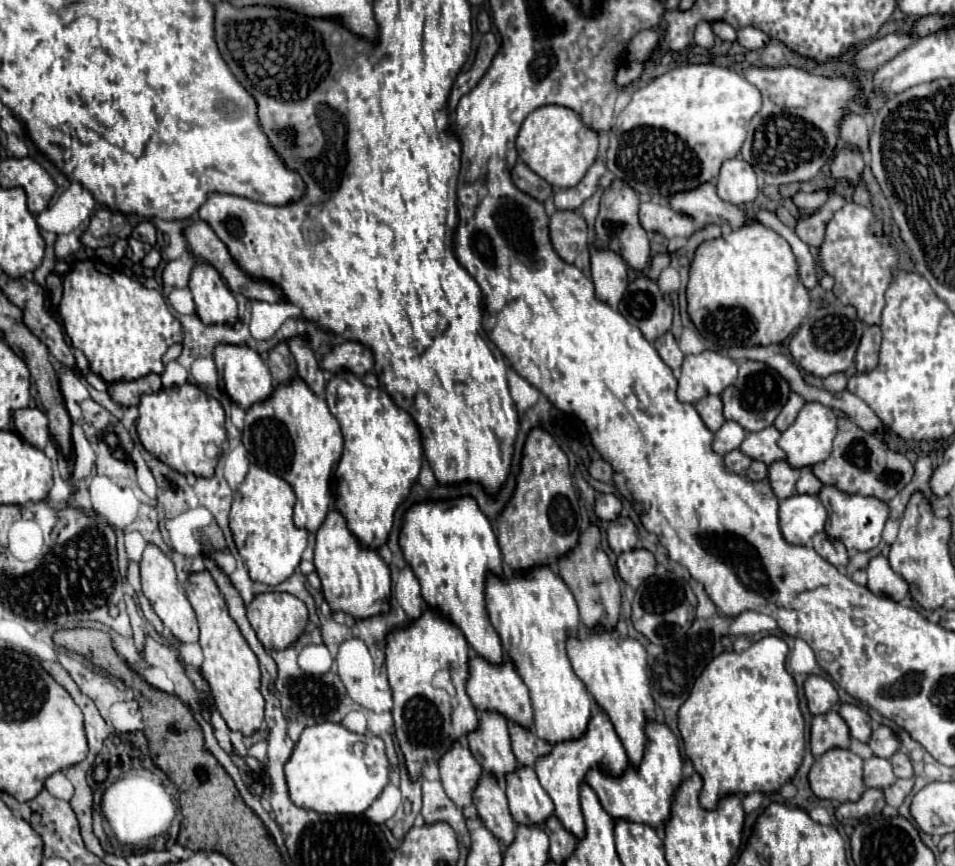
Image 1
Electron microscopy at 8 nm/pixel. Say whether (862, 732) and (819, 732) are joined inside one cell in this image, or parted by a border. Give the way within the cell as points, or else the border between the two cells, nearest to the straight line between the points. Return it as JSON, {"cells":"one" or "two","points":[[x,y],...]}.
{"cells":"two","points":[[837,709],[837,712],[842,716],[842,719],[844,719],[844,721],[848,724],[848,727],[850,728],[850,735],[853,737],[854,742]]}

